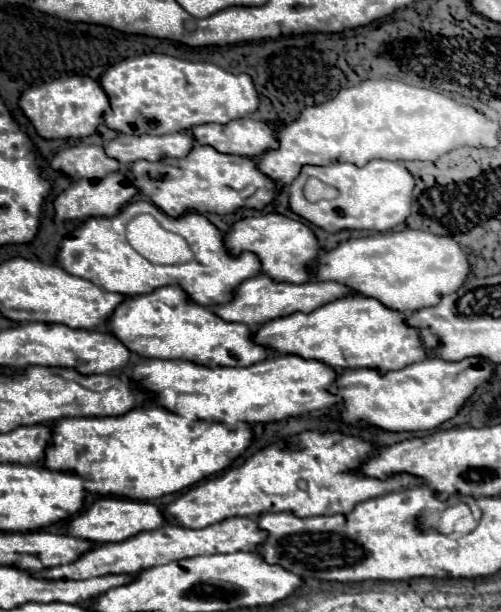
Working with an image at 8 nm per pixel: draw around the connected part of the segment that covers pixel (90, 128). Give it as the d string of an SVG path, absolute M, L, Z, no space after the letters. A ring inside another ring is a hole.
M73 75L27 89L19 99L19 107L41 139L79 139L95 133L103 113L109 109L109 99L95 79Z

